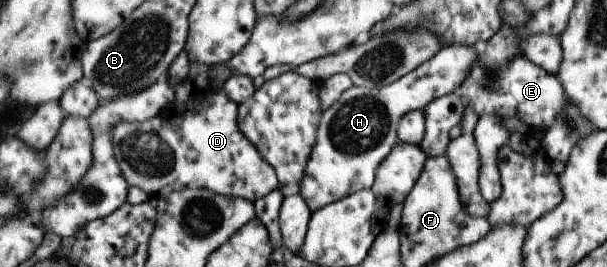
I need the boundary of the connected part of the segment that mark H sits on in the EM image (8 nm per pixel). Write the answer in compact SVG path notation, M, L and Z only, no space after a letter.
M444 46L431 59L418 65L407 75L383 87L367 89L359 86L347 88L331 107L321 113L315 132L315 143L306 161L302 178L296 190L312 213L327 204L347 197L356 191L369 190L378 165L398 142L396 127L398 121L410 111L423 111L432 100L455 92L467 77L469 68L477 61L473 46Z

